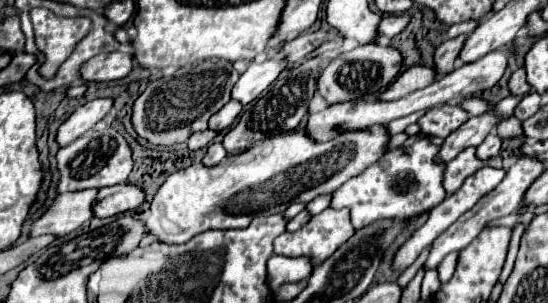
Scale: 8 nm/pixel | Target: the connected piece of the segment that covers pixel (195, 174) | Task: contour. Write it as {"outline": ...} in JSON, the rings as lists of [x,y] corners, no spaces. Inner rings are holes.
{"outline":[[[373,125],[369,129],[349,129],[339,133],[331,141],[315,141],[307,135],[307,131],[293,131],[269,137],[245,151],[231,153],[213,167],[193,163],[187,169],[171,173],[165,179],[151,201],[145,225],[149,229],[149,235],[157,235],[161,243],[185,243],[197,233],[211,229],[245,229],[259,215],[283,213],[291,203],[309,203],[319,195],[331,195],[335,189],[339,189],[339,185],[359,175],[369,165],[377,163],[385,155],[385,151],[389,151],[389,139],[391,135],[385,125]]]}

